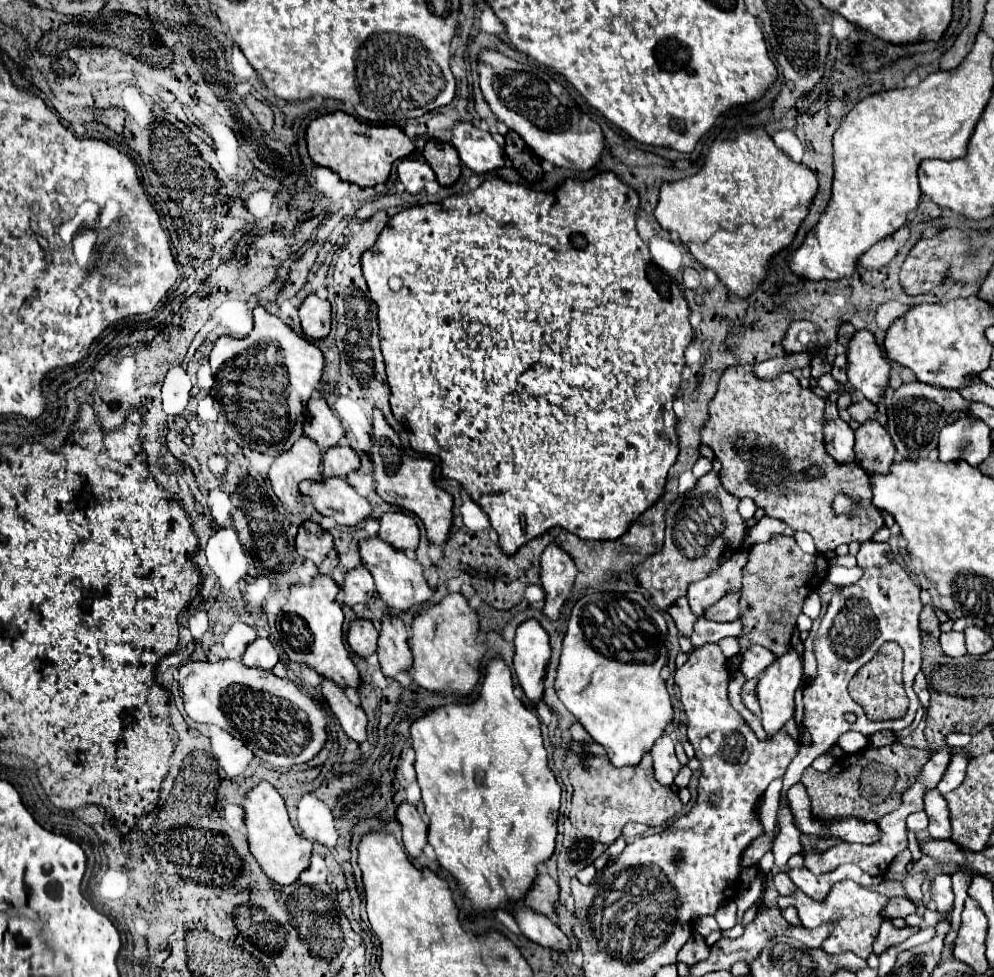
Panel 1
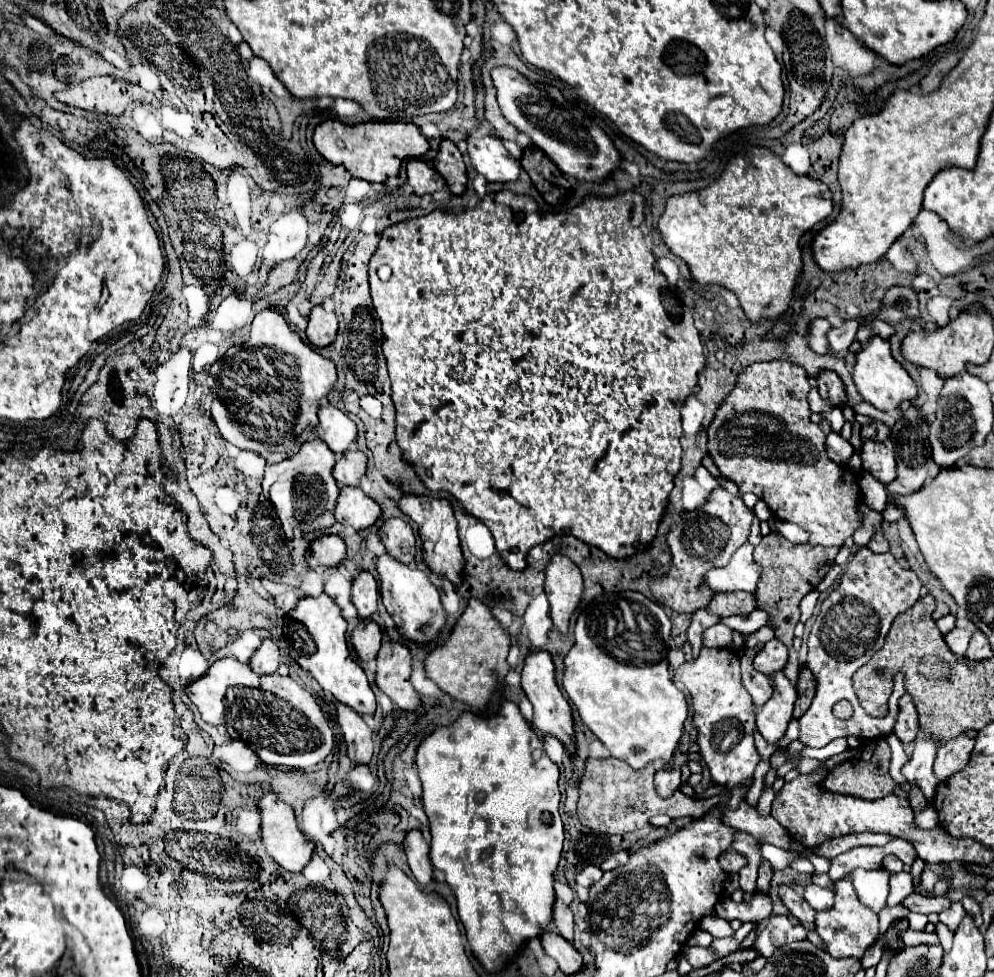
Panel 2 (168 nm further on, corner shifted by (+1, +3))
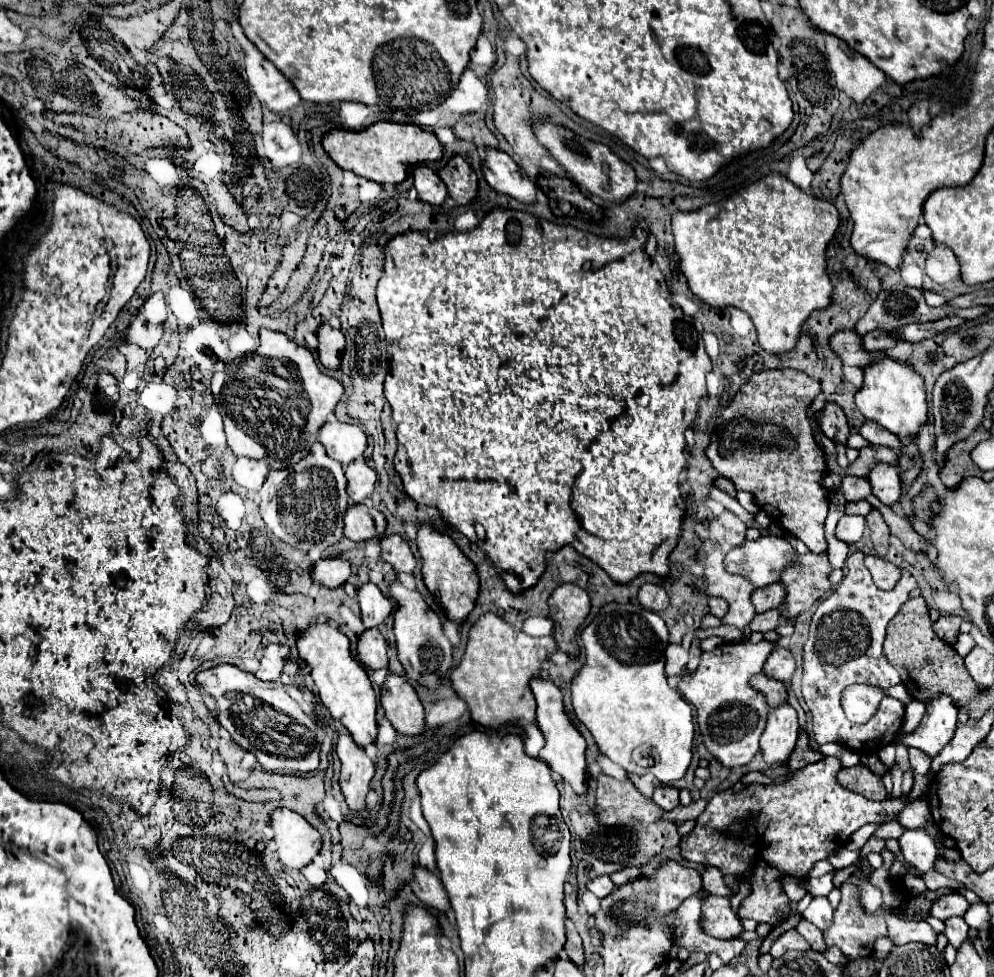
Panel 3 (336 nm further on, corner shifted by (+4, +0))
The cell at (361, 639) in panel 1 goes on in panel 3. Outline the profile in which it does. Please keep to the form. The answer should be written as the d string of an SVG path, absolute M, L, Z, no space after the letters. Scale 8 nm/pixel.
M364 630L364 634L358 638L358 648L356 648L358 660L370 668L370 670L378 670L378 668L388 668L388 658L386 658L386 640L384 636L376 630Z

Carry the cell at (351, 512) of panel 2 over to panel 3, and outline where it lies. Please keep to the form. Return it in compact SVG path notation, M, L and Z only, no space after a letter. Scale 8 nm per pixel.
M350 504L344 514L344 536L360 542L374 536L382 536L386 530L386 518L380 510L366 504Z

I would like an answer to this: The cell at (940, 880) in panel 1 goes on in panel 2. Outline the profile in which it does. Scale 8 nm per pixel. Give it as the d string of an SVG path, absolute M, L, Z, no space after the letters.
M953 903L949 909L945 909L943 913L939 913L939 921L943 925L947 925L951 931L957 931L957 927L959 927L959 923L961 923L961 919L965 915L967 915L967 911L963 909L963 905L961 903Z

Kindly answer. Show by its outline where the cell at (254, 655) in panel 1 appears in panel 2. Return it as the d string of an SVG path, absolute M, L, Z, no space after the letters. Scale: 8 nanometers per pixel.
M265 639L251 659L251 669L257 675L271 675L277 671L277 667L279 667L279 647L271 639Z

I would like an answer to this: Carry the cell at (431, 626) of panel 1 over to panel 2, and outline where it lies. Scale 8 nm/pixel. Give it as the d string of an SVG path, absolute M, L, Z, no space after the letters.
M469 599L465 613L449 633L449 639L427 655L425 673L453 699L473 709L485 709L497 687L505 683L507 673L513 671L513 665L507 661L509 649L511 635L493 617L491 607L479 599Z

